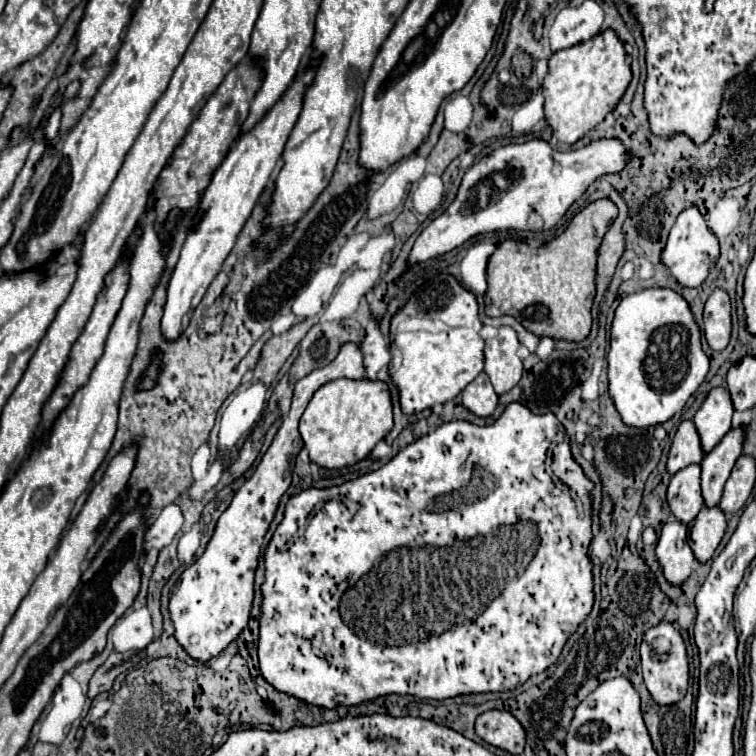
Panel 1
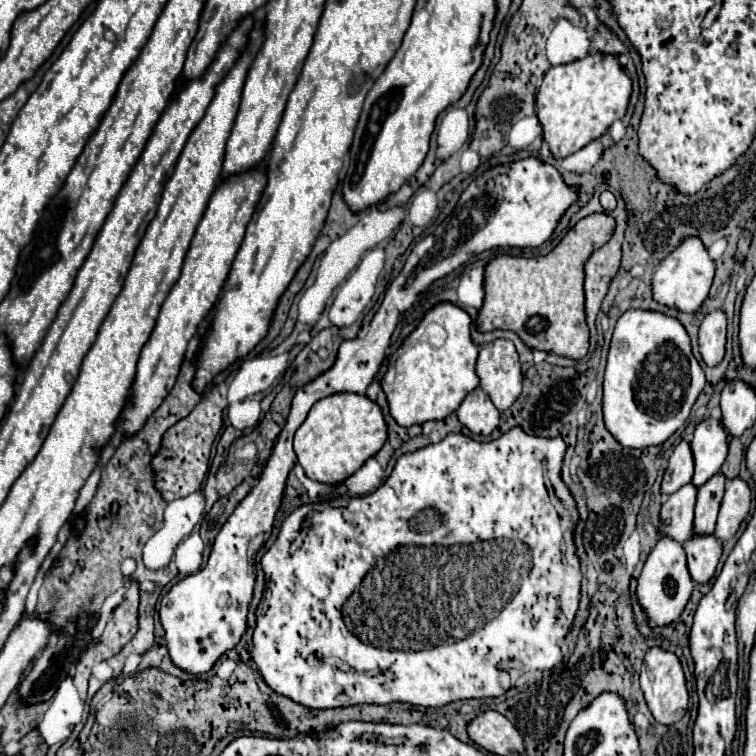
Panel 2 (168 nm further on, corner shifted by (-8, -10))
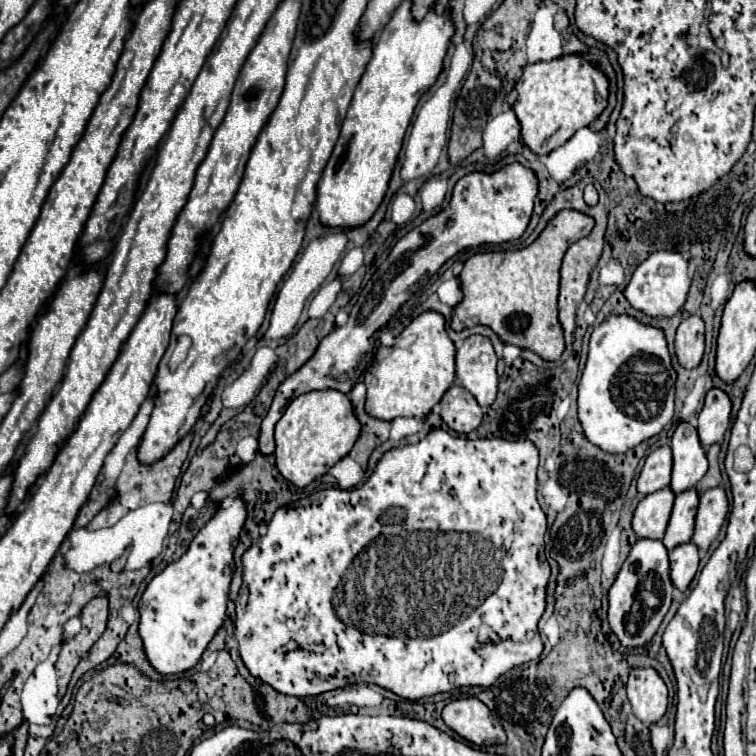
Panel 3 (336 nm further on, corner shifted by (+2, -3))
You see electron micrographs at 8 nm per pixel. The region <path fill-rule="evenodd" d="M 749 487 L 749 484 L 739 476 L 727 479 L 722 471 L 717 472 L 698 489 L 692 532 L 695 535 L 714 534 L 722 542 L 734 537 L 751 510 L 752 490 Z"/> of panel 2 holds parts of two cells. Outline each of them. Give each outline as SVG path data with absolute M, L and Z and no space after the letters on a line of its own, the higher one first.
M719 471L698 489L692 529L695 535L714 534L727 481L727 476Z
M739 476L727 481L714 531L714 535L722 542L735 536L739 526L750 513L752 490L749 487Z

